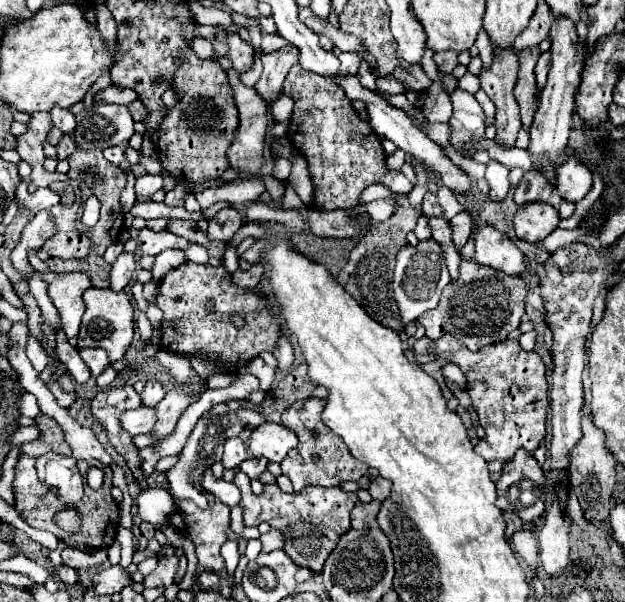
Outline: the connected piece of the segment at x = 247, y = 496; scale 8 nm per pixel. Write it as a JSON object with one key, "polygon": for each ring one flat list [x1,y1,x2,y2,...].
{"polygon":[[236,474,234,484,241,491,240,506,243,509,243,522,246,527,258,526,268,522,272,528,284,534,284,552,296,562,300,568,308,568,314,574,322,572,322,566,328,554,336,548,342,534,350,530,350,510,356,504,356,494,344,492,340,488,320,488,308,486,298,494,286,494,278,488,278,484,264,484,262,494,254,494,250,490,250,480,246,474]]}

